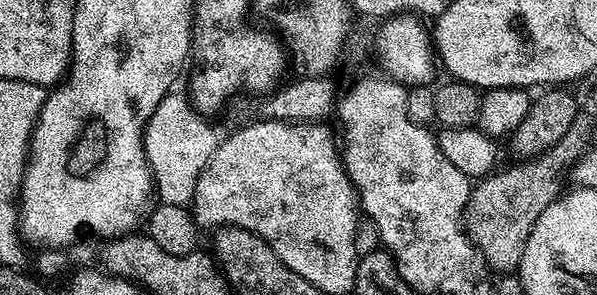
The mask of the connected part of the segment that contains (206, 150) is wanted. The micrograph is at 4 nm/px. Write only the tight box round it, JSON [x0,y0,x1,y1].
[143,93,221,207]

